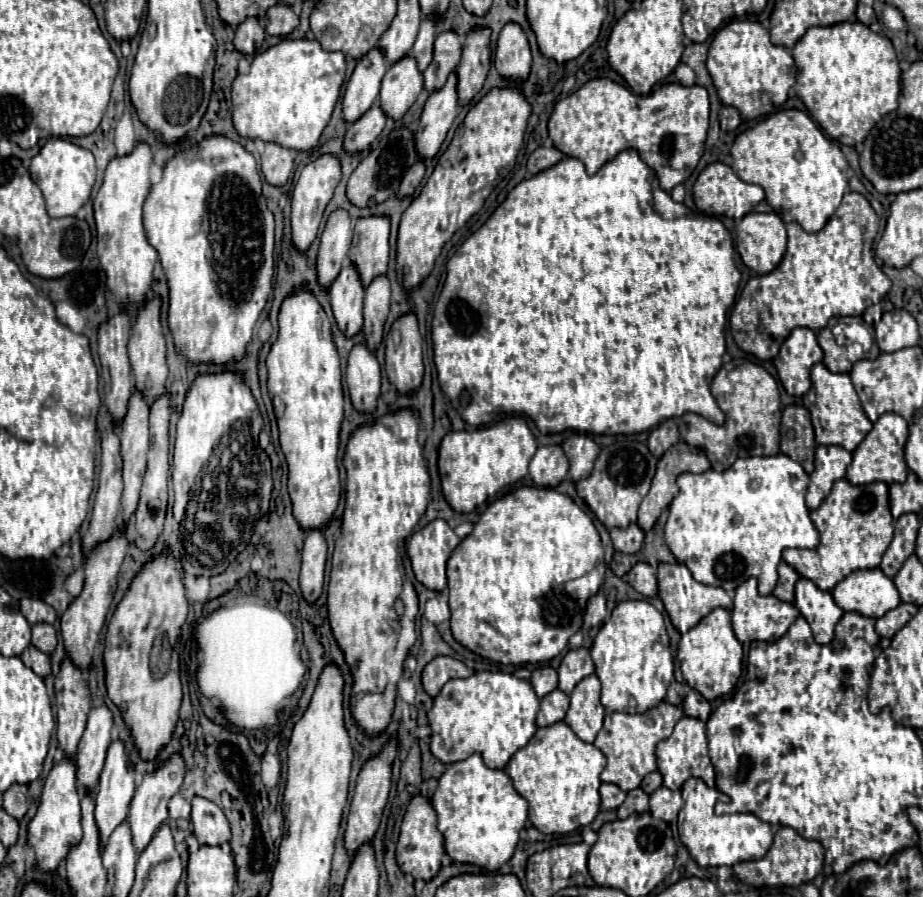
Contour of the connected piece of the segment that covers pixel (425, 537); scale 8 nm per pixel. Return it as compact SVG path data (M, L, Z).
M435 519L413 533L407 543L407 555L417 581L431 591L443 591L447 587L447 559L459 543L461 539L443 519Z

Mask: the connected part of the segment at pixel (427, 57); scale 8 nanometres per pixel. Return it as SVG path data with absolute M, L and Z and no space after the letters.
M425 17L421 21L415 45L413 45L411 53L409 53L411 57L415 57L415 61L419 65L419 71L425 71L427 65L431 63L431 59L433 59L433 41L435 41L435 35L437 35L435 31L437 31L435 23L429 17Z

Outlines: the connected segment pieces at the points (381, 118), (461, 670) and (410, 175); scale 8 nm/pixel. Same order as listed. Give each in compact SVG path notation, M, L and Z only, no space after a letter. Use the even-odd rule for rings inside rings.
M377 105L371 107L359 121L355 121L347 127L347 135L343 139L343 149L351 155L363 153L379 137L385 123L387 123L385 113Z
M435 657L423 669L423 689L431 697L435 697L449 679L463 679L469 675L471 675L471 671L465 667L465 663L461 663L453 657Z
M417 161L417 163L405 173L405 177L403 177L403 181L401 181L401 187L399 187L399 191L397 191L397 197L399 197L399 199L411 197L413 191L419 187L423 175L425 175L425 163L423 163L423 161Z

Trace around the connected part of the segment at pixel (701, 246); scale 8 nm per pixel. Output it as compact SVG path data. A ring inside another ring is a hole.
M621 151L615 159L611 159L609 163L605 163L595 175L587 175L585 165L579 159L567 159L567 161L559 161L559 165L553 165L551 169L545 169L543 173L521 181L509 195L507 199L495 209L495 213L487 219L487 223L475 231L455 253L453 257L447 261L447 279L443 285L443 291L439 295L437 307L435 307L435 315L433 315L433 329L431 329L431 337L433 337L433 359L435 359L435 367L437 367L437 379L441 389L445 391L445 395L451 399L453 409L461 415L461 419L465 419L467 425L479 427L479 425L489 425L493 421L499 421L505 415L525 415L529 419L533 419L533 423L537 425L537 429L547 435L547 433L563 433L567 429L573 431L581 431L581 433L589 433L589 435L633 435L633 433L643 433L647 429L655 429L661 421L671 419L671 417L681 417L683 413L699 413L701 417L707 417L709 421L715 421L715 425L723 425L725 415L723 411L717 407L709 387L711 381L715 377L715 373L719 371L721 363L723 363L723 353L725 353L725 323L727 323L727 311L735 301L737 295L737 285L739 285L739 271L735 267L733 261L733 241L731 241L731 233L727 231L727 227L715 219L715 217L707 217L701 213L695 213L691 209L687 209L683 203L675 203L669 193L665 193L659 187L659 181L653 173L653 169L649 165L645 165L639 157L637 151Z

